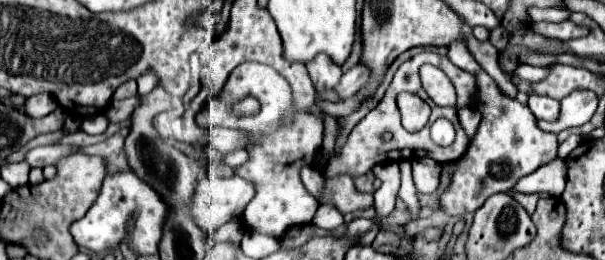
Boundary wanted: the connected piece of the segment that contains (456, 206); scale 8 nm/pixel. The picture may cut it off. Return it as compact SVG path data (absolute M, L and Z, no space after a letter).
M456 41L450 45L448 59L456 67L474 75L478 87L476 107L482 113L476 135L472 137L466 153L456 161L450 185L446 187L446 191L438 193L440 209L450 217L462 217L464 213L474 213L478 207L482 207L482 203L490 195L510 191L518 183L518 179L556 159L558 137L538 127L536 117L532 115L528 105L522 105L518 99L512 99L498 89L496 81L476 63L472 53L464 47L464 41Z

